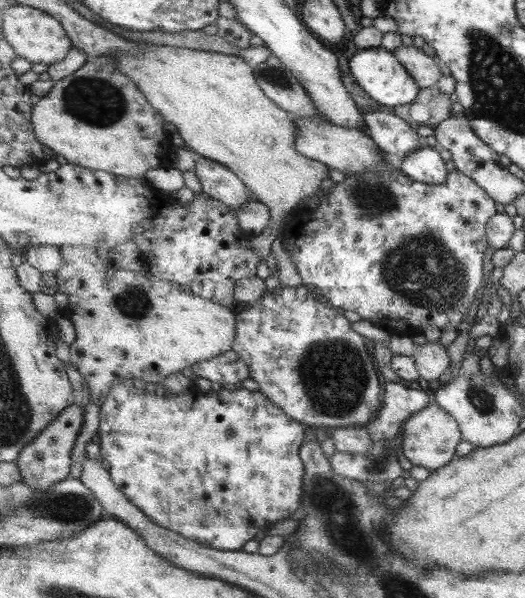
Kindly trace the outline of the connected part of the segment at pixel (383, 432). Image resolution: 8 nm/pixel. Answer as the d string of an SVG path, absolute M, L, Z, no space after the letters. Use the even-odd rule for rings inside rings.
M385 382L386 394L383 407L377 418L365 428L376 440L395 442L396 436L403 430L404 424L424 408L430 406L431 392L428 389L417 390L400 382Z

